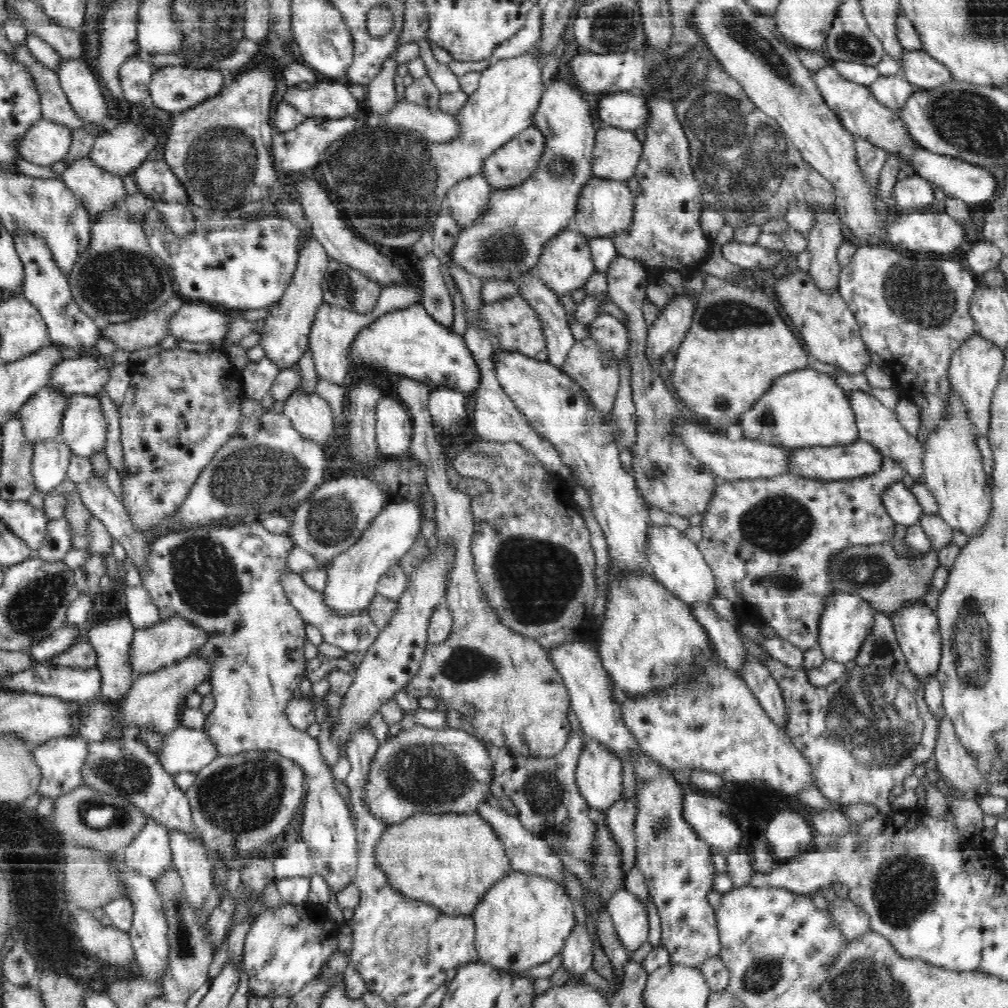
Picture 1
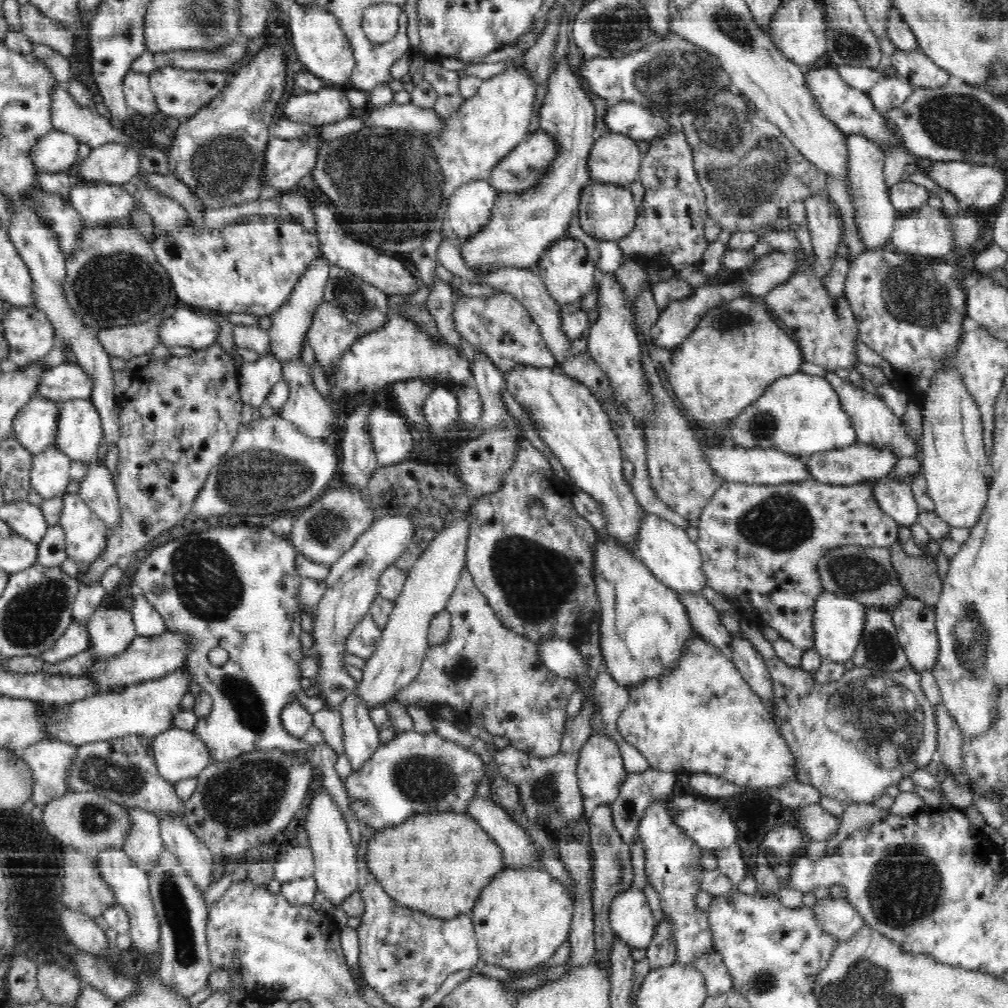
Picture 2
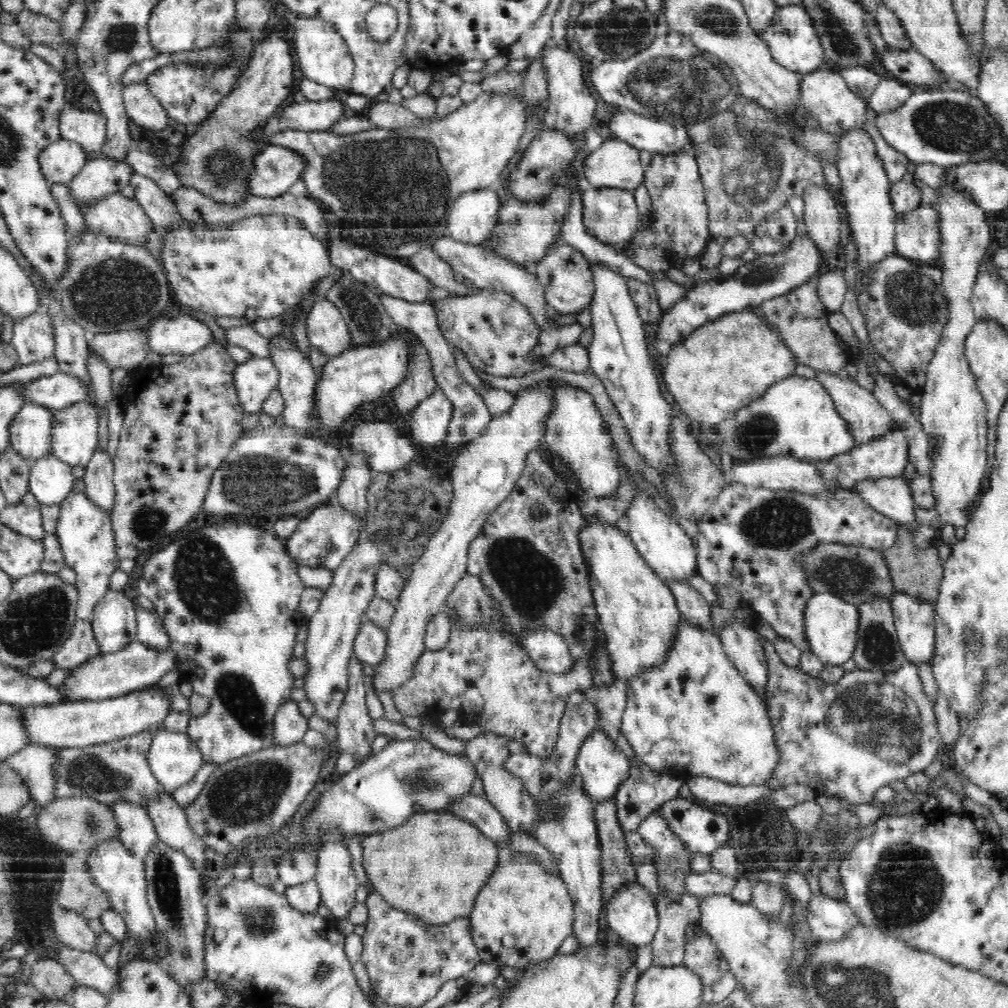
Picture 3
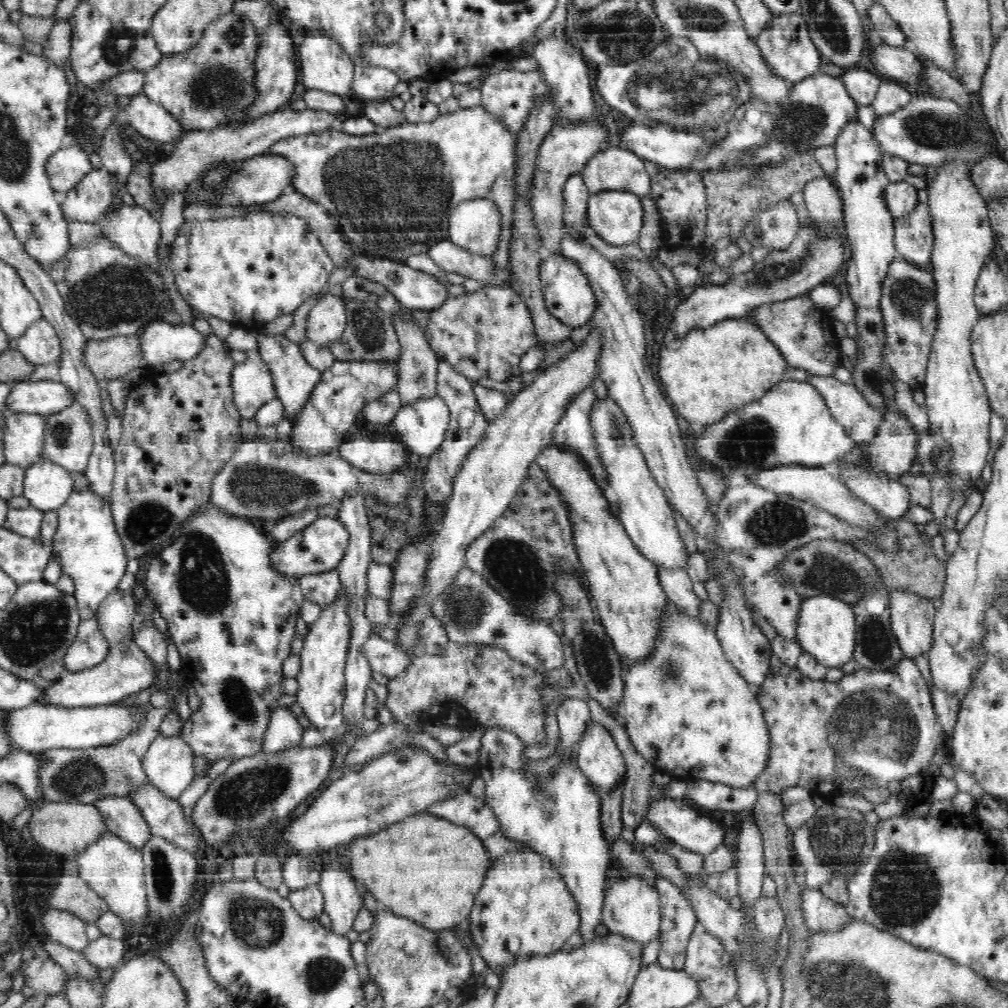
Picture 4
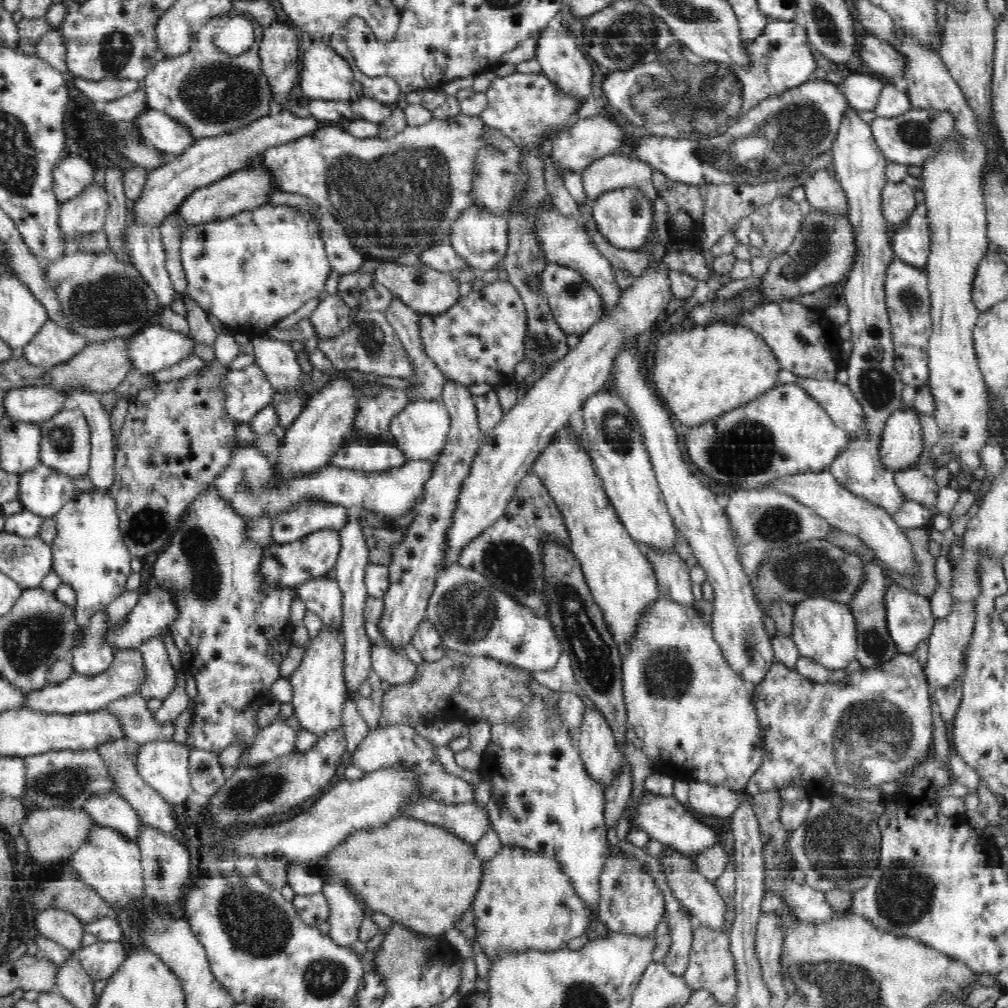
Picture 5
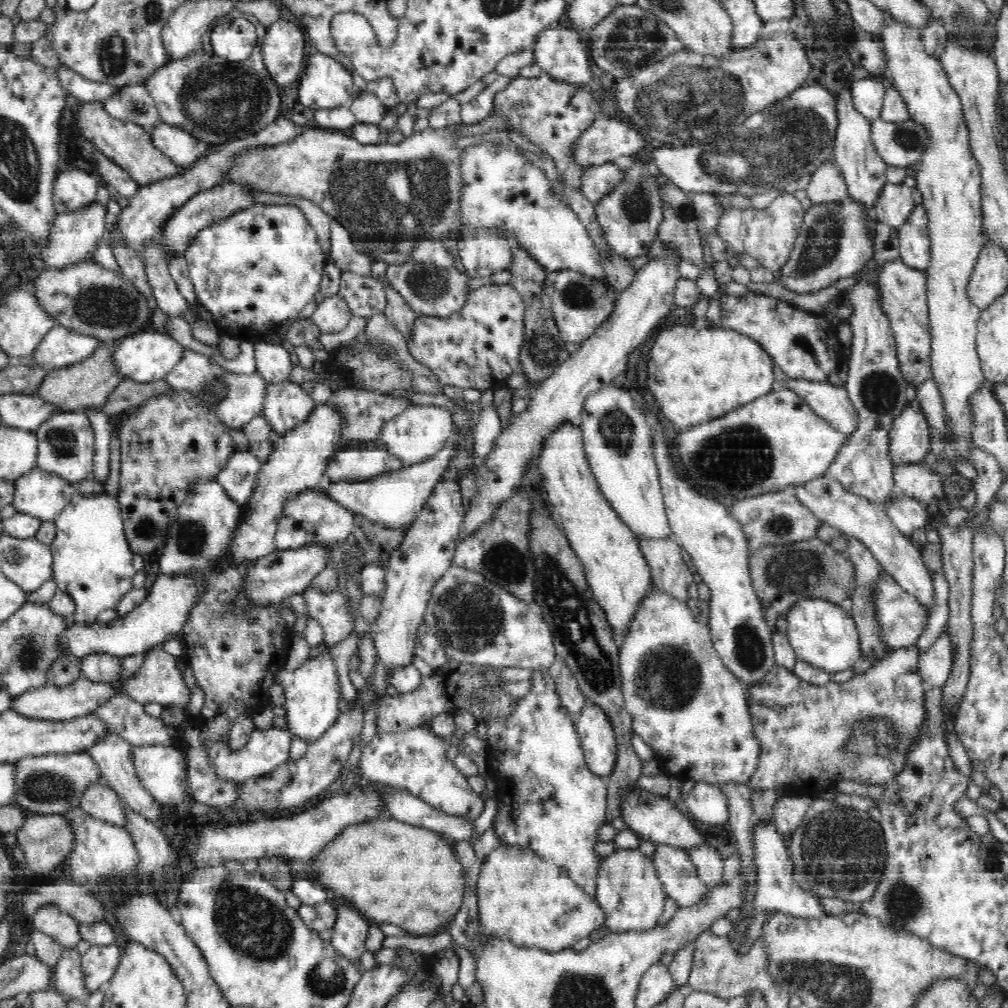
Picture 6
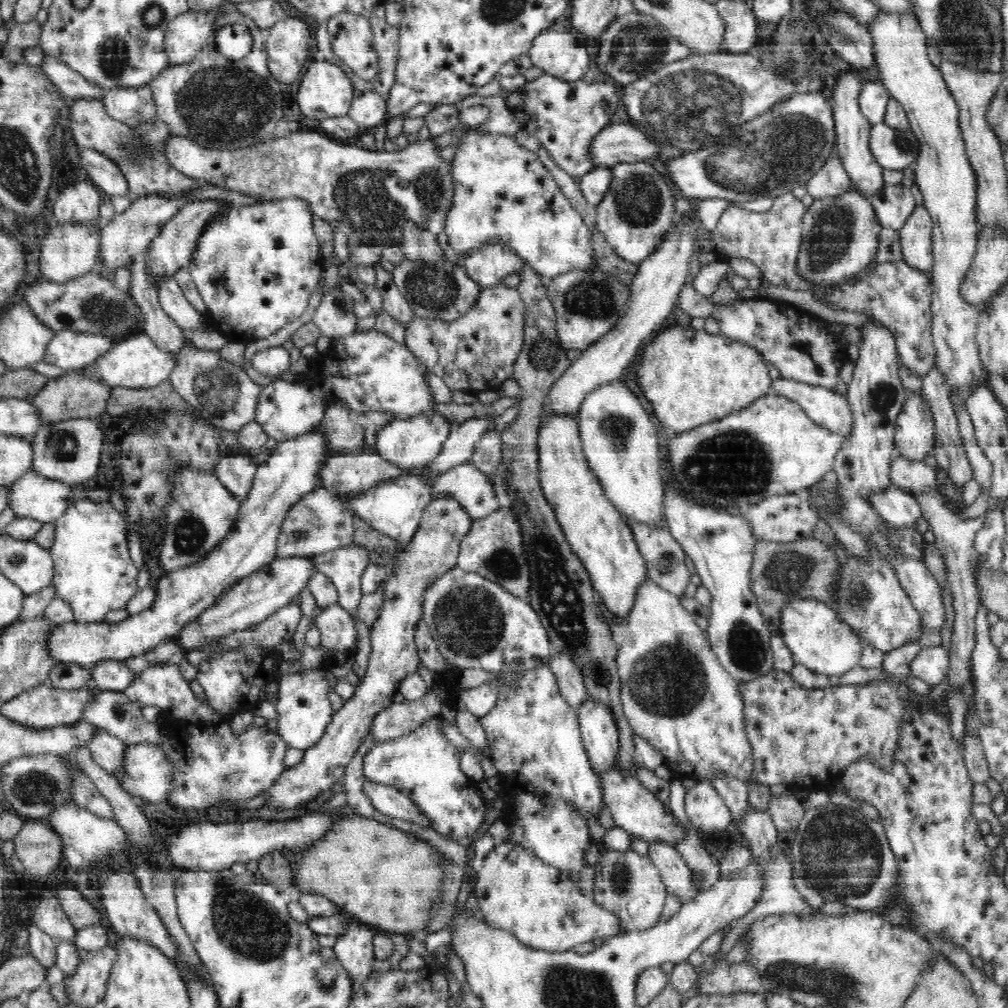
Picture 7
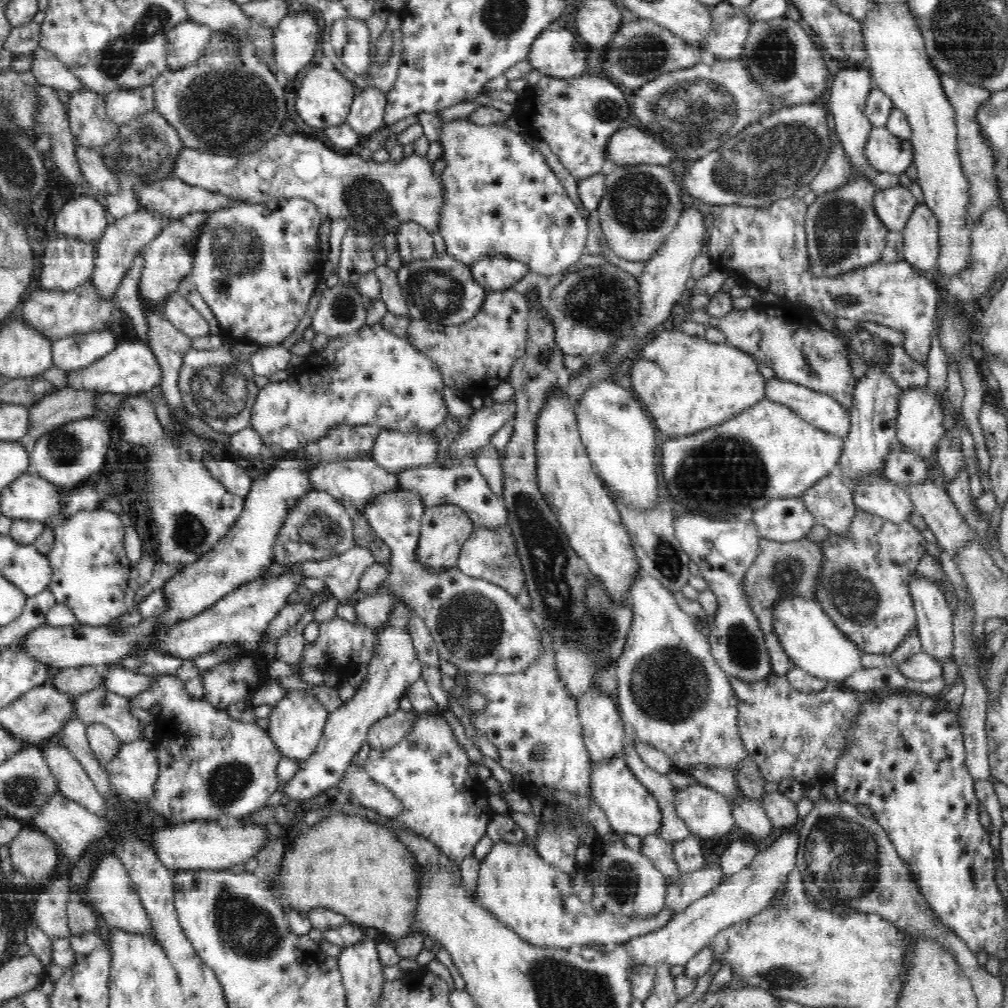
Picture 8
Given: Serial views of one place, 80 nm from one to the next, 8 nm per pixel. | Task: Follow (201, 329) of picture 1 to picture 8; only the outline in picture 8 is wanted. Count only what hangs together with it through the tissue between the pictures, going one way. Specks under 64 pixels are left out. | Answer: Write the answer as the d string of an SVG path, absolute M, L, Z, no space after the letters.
M136 338L134 341L118 343L106 356L96 362L76 370L66 370L69 388L77 392L102 393L146 393L154 386L160 385L162 367L154 351L146 345L146 341Z

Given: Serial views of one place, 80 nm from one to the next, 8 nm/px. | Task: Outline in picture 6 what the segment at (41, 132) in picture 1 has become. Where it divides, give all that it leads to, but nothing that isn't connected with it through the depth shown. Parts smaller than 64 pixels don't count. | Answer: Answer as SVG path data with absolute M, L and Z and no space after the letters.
M68 168L57 172L53 187L55 214L82 210L96 202L99 178L80 168Z

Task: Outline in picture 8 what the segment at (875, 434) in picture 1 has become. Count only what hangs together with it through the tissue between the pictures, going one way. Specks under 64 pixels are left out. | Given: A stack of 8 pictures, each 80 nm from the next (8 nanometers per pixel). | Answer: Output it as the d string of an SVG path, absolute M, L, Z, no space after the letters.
M768 379L763 387L766 400L786 406L808 425L846 438L851 427L850 413L838 401L812 389L780 379Z

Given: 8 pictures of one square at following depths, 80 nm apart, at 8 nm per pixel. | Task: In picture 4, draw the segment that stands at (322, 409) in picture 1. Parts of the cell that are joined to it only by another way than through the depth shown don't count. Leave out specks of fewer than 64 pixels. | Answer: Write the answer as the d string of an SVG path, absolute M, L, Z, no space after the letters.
M284 334L258 335L258 354L272 375L275 394L284 406L284 416L293 422L304 404L310 400L314 387L321 379L321 372L306 361L299 345L290 341Z

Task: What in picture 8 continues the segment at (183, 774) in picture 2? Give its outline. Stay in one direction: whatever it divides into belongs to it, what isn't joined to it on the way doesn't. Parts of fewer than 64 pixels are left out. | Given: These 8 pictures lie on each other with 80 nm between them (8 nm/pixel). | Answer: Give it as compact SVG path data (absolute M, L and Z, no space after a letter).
M146 739L121 743L114 758L101 764L101 770L105 772L107 782L118 795L126 794L136 802L142 801L142 798L150 798L151 792L154 791L155 780L159 776L158 753Z

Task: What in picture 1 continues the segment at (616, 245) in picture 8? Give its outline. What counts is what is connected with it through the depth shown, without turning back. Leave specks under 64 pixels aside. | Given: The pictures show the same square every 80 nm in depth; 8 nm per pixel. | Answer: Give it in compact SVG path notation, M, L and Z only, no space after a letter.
M592 177L582 188L581 196L577 200L577 211L573 214L573 219L575 219L580 233L590 239L597 239L624 233L632 224L633 212L634 196L632 196L632 192L625 182Z

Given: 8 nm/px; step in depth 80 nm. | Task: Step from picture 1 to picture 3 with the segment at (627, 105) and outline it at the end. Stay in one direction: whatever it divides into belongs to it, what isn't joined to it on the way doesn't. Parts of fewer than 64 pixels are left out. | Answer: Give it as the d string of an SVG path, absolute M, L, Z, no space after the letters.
M619 109L608 124L616 138L630 143L639 151L666 155L684 151L695 158L695 148L687 129L673 125L673 122L632 114L626 109Z

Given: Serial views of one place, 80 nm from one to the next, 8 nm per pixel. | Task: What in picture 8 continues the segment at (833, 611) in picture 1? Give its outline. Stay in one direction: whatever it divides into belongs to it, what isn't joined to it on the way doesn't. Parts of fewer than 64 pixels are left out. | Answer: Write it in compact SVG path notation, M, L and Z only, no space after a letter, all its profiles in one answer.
M794 596L778 600L771 608L771 620L773 632L792 667L827 681L829 685L844 682L845 678L863 668L862 652L835 628L834 621L826 616L822 605L815 599Z

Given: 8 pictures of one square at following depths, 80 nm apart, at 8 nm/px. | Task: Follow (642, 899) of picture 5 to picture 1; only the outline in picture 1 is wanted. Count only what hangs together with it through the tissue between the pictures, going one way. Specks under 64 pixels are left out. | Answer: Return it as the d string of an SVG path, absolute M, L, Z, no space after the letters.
M626 888L612 893L606 907L626 950L633 954L649 936L649 916L636 895Z

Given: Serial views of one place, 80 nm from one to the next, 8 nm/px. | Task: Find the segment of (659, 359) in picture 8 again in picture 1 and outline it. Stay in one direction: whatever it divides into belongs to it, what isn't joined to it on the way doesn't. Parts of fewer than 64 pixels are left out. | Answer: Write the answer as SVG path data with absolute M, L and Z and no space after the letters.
M702 271L700 273L704 288L699 295L692 296L695 299L693 320L684 340L676 348L676 368L671 370L672 383L683 403L700 418L700 422L726 426L730 422L738 422L740 414L750 410L778 377L808 367L808 354L780 315L778 302L767 292L746 288L744 282L739 284Z

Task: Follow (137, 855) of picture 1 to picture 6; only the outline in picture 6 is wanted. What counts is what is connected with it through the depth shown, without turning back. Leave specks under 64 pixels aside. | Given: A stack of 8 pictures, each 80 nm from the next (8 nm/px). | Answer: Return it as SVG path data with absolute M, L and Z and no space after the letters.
M90 784L82 794L79 807L88 815L104 822L126 826L126 810L119 796L106 784Z

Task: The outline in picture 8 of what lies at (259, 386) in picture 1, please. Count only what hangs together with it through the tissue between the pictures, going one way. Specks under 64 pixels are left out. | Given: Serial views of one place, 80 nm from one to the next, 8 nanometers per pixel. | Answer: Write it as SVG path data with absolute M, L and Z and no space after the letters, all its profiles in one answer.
M190 347L178 373L178 388L185 408L202 418L215 432L234 434L250 426L252 406L260 392L252 380L255 372L250 362L236 362L229 348L196 350Z

